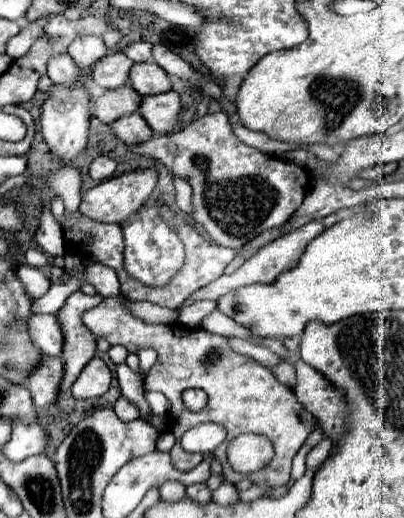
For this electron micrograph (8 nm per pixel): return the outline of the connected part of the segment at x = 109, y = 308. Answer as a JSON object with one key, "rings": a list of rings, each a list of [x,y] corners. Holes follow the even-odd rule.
{"rings":[[[122,295],[103,299],[97,307],[83,313],[83,323],[95,333],[97,337],[107,339],[111,345],[123,345],[129,353],[139,349],[155,349],[157,363],[145,377],[145,391],[161,391],[171,401],[171,431],[177,439],[177,445],[171,449],[171,461],[179,471],[191,471],[199,465],[201,455],[187,453],[181,449],[179,439],[181,435],[201,423],[217,423],[227,429],[227,439],[213,451],[213,457],[223,465],[223,477],[231,483],[241,479],[251,479],[253,483],[269,483],[271,487],[285,485],[289,481],[291,459],[305,443],[307,435],[313,429],[313,415],[305,411],[303,405],[295,399],[295,393],[285,387],[275,375],[261,367],[257,361],[235,353],[229,345],[229,339],[223,335],[209,333],[205,329],[185,329],[179,325],[147,325],[133,315],[123,311]],[[187,389],[203,389],[209,397],[207,405],[201,411],[191,411],[185,407],[181,395]],[[243,433],[257,433],[267,437],[273,443],[275,455],[271,463],[255,473],[235,473],[227,461],[225,449],[231,439]]]}

